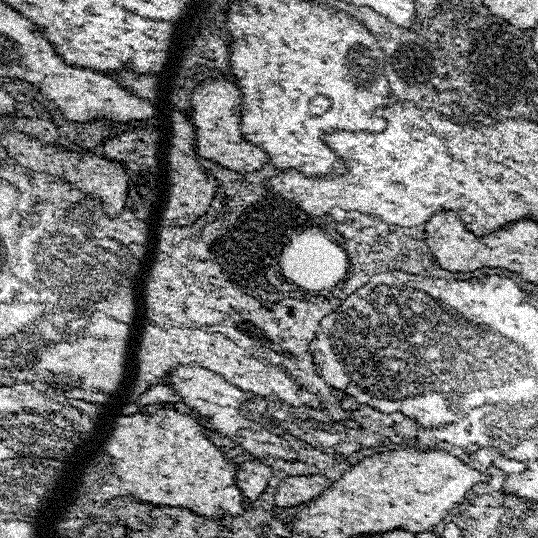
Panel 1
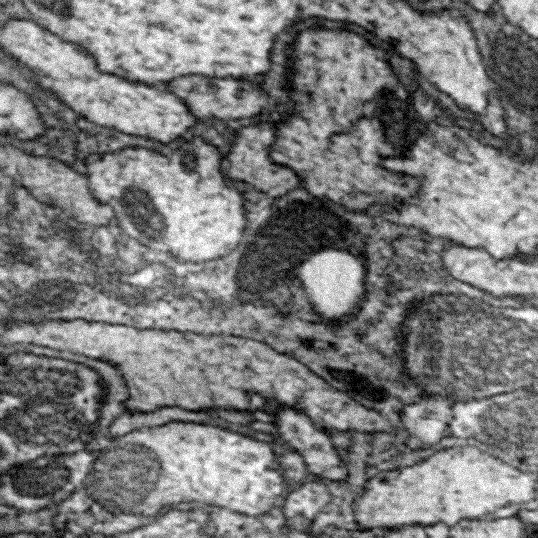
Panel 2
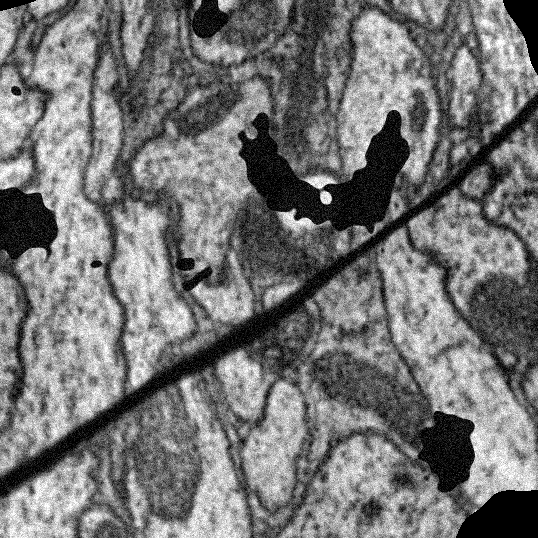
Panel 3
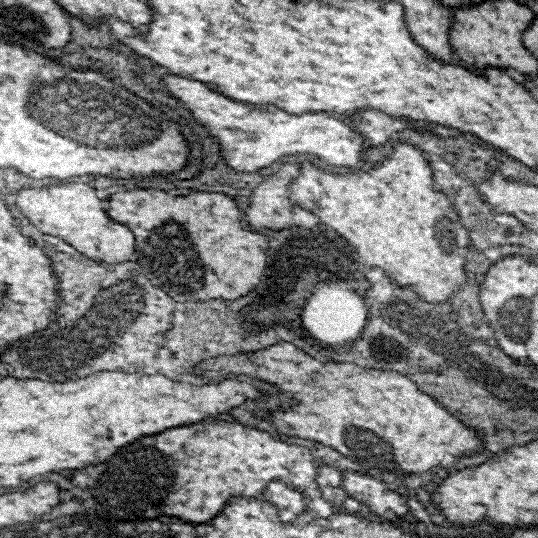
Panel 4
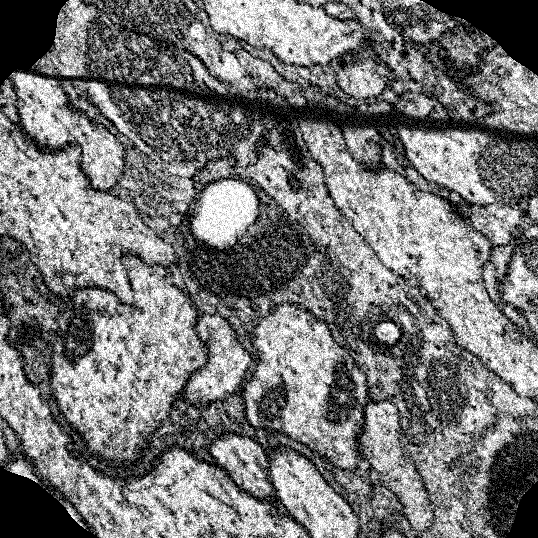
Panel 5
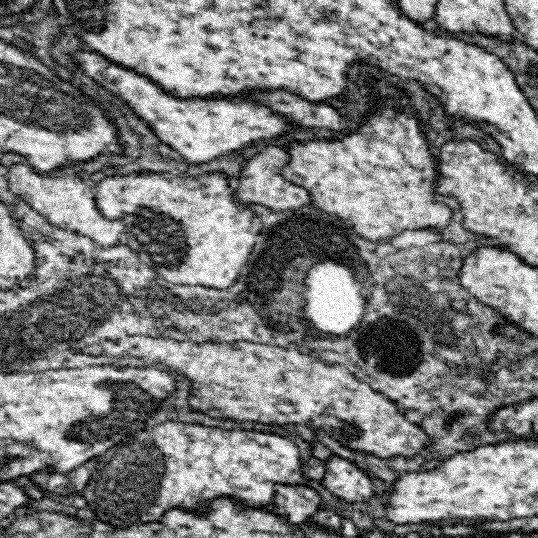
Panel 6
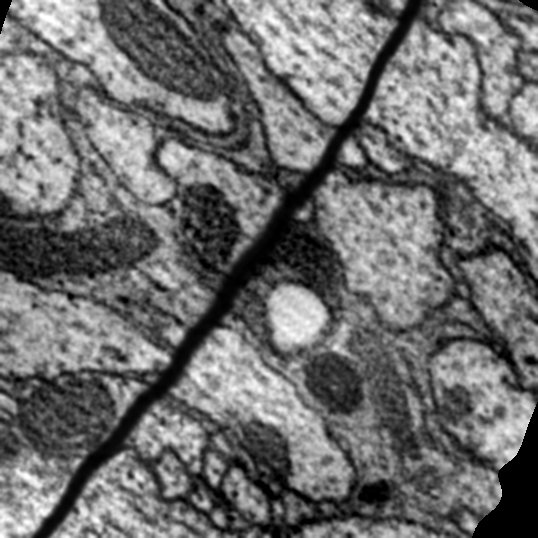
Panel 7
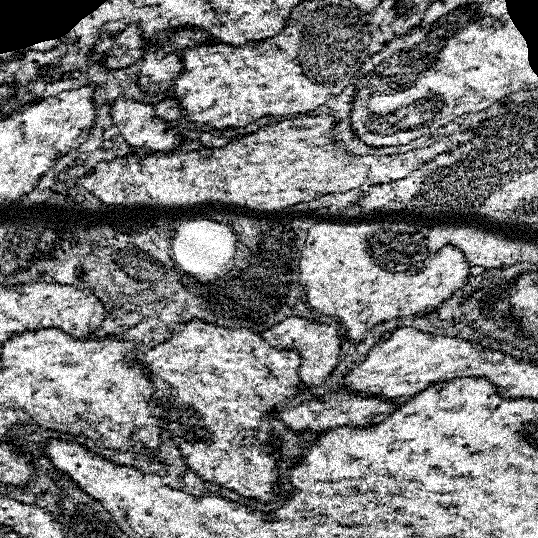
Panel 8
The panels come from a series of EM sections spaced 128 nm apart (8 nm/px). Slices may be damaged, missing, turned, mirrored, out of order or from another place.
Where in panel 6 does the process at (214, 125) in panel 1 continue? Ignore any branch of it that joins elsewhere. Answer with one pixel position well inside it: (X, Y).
(260, 183)

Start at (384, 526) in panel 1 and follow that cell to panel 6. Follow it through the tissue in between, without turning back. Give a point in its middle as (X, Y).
(511, 481)

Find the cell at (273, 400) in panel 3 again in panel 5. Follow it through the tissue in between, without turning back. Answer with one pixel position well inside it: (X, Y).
(395, 469)

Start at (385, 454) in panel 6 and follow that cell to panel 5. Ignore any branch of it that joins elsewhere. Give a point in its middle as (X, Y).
(422, 235)

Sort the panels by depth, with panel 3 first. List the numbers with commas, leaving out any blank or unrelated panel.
3, 4, 7, 6, 8, 2, 5, 1

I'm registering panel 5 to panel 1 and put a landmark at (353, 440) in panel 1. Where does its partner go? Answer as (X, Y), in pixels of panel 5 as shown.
(286, 93)

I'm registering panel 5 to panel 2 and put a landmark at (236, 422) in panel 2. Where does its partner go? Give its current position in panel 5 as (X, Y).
(388, 138)

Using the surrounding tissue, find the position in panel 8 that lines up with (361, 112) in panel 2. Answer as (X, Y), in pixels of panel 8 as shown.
(237, 437)

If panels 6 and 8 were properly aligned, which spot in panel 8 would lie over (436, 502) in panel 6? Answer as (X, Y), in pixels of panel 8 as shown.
(31, 128)

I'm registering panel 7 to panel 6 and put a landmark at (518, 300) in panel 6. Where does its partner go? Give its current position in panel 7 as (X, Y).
(472, 392)

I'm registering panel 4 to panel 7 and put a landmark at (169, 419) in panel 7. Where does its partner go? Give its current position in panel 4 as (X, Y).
(264, 451)

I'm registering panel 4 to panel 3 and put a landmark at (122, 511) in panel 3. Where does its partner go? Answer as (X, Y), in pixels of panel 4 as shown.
(69, 60)

